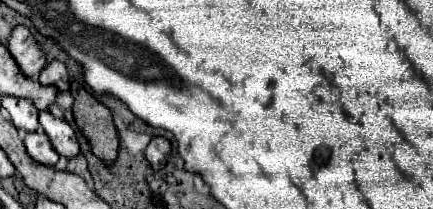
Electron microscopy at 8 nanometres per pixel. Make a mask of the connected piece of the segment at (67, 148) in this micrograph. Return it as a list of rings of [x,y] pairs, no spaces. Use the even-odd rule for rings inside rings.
[[[40,111],[40,127],[44,129],[52,147],[60,155],[64,155],[68,159],[80,155],[80,145],[78,145],[76,133],[64,119],[56,119],[48,111]]]

